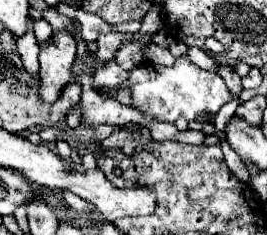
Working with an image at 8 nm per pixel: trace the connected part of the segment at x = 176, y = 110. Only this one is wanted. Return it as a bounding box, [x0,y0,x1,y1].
[121,55,233,123]

